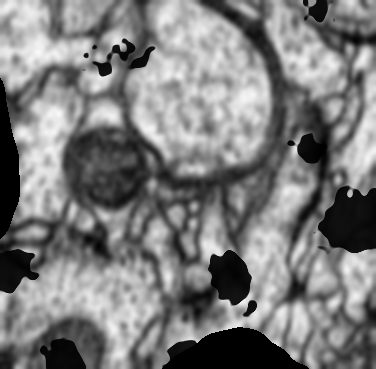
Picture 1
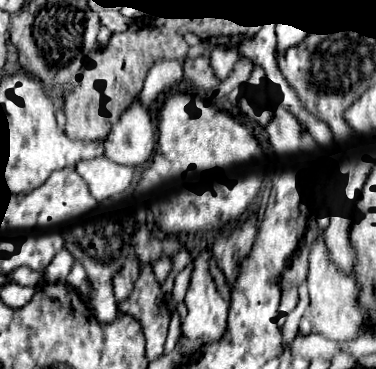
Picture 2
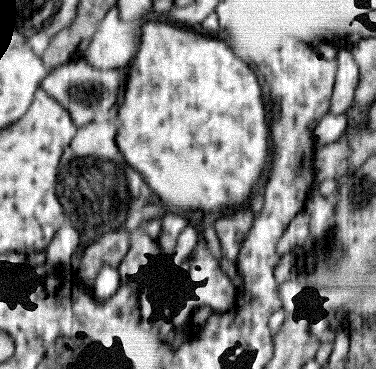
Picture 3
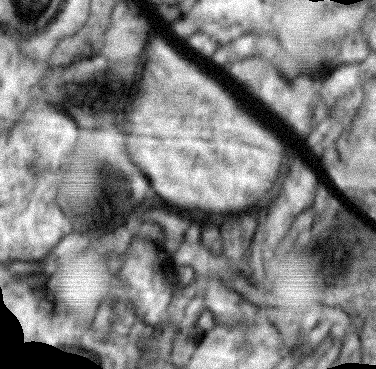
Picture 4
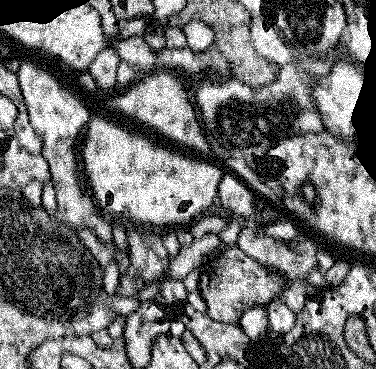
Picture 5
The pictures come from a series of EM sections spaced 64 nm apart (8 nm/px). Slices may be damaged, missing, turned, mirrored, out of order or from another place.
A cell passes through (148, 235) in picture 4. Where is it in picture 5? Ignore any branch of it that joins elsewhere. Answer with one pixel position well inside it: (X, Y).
(230, 235)

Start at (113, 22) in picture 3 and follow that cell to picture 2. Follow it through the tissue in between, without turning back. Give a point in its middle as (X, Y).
(135, 140)

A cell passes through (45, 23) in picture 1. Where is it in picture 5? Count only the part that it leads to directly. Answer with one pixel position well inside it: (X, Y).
(344, 98)

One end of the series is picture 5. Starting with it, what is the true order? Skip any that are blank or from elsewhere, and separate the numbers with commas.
5, 4, 3, 2, 1

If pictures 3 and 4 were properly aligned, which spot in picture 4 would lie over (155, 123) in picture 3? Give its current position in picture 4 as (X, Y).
(162, 121)

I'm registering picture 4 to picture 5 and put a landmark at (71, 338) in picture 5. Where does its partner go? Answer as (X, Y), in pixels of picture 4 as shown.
(315, 311)

